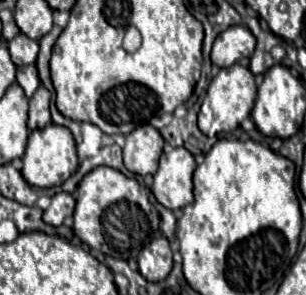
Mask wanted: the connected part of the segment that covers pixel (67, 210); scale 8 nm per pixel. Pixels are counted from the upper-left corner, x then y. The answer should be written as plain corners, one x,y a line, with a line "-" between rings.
59,192
51,198
51,206
43,212
43,222
51,226
61,226
73,216
73,208
75,208
73,196
67,192

